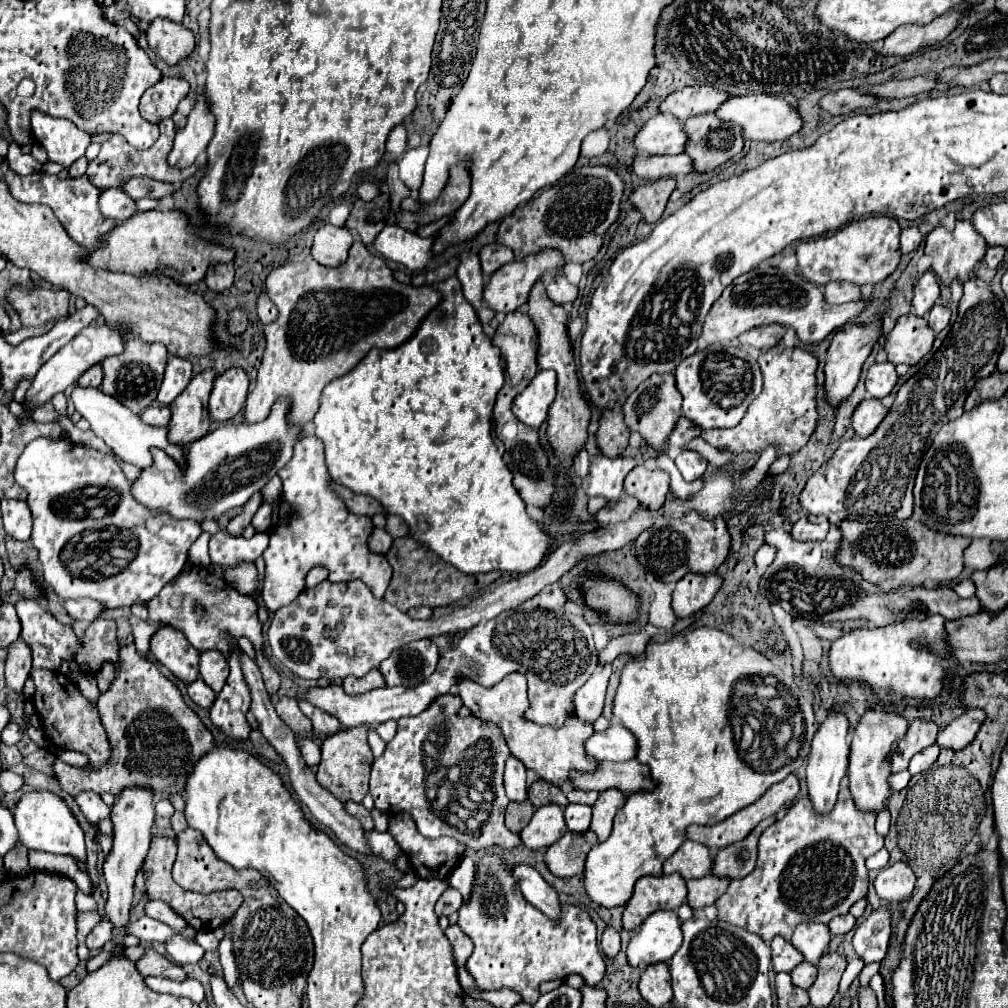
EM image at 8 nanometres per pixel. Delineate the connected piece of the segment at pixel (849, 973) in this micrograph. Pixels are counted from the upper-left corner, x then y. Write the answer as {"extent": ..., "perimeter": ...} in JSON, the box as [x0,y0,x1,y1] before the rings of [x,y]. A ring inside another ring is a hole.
{"extent":[839,958,863,996],"perimeter":[[[853,958],[853,960],[847,964],[847,968],[845,968],[845,972],[843,972],[843,978],[841,978],[841,984],[839,984],[839,996],[843,996],[843,994],[847,992],[847,988],[849,988],[851,982],[859,976],[861,970],[863,970],[863,960],[861,960],[861,958]]]}

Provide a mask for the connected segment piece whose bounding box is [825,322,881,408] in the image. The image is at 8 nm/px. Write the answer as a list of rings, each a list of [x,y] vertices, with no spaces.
[[[873,322],[867,326],[847,324],[833,336],[831,346],[827,350],[827,360],[825,360],[825,396],[827,400],[831,400],[831,404],[835,404],[835,408],[841,406],[851,396],[855,384],[859,382],[861,366],[869,356],[873,344],[879,340],[879,336],[881,336],[879,322]]]

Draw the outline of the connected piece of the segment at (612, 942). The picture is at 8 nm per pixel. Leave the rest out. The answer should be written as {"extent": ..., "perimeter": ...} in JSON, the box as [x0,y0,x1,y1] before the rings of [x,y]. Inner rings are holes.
{"extent":[601,928,621,958],"perimeter":[[[605,928],[603,938],[601,938],[601,948],[603,948],[605,956],[615,958],[617,952],[619,952],[619,946],[621,946],[621,942],[619,942],[619,934],[617,934],[617,930],[615,930],[615,928]]]}

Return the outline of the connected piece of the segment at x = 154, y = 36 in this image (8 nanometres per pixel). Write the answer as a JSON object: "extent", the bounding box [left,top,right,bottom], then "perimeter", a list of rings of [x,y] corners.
{"extent":[147,20,195,66],"perimeter":[[[153,20],[147,30],[149,48],[159,54],[169,66],[185,60],[195,50],[193,32],[171,20]]]}

